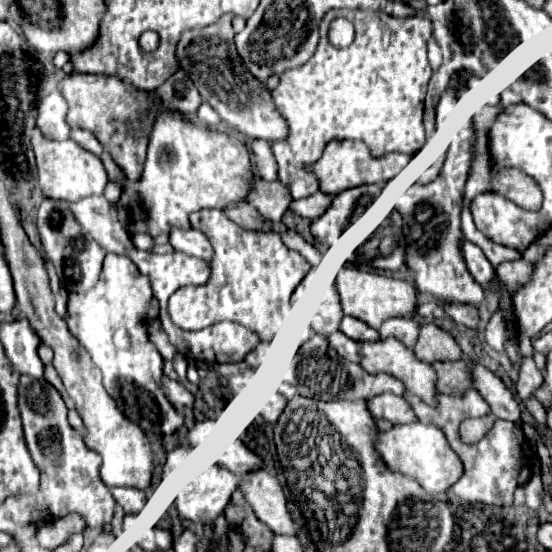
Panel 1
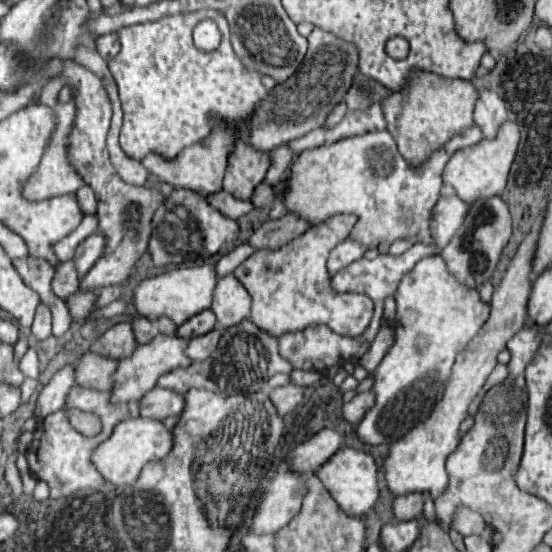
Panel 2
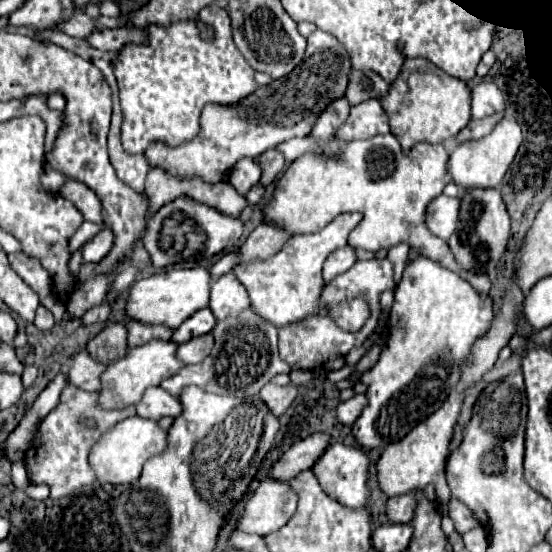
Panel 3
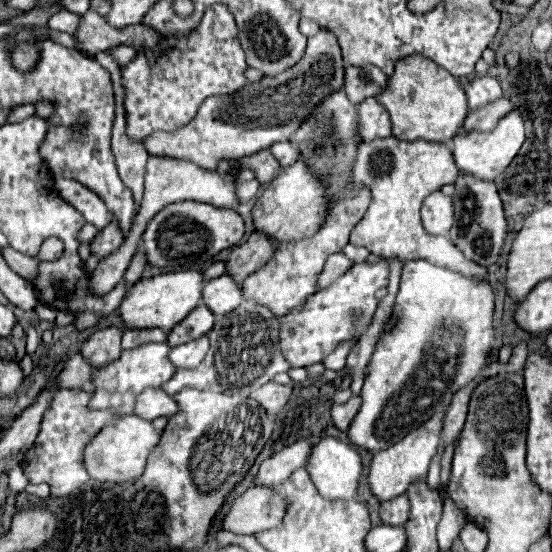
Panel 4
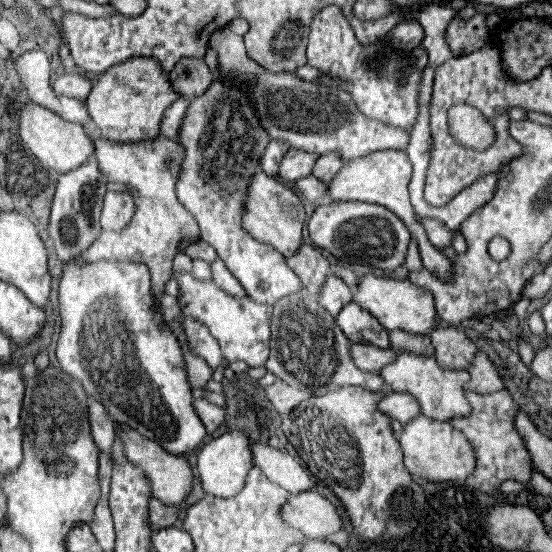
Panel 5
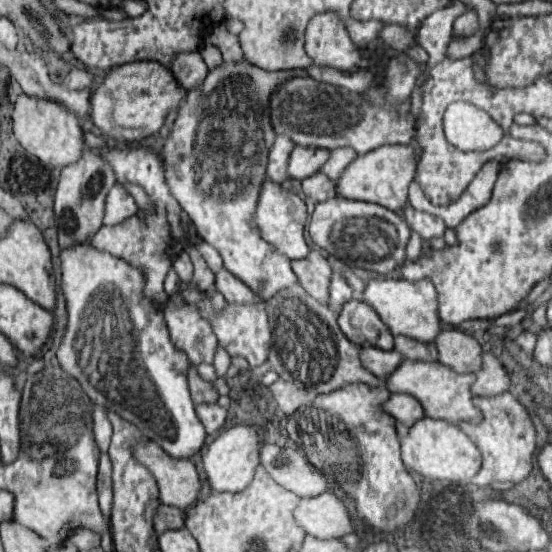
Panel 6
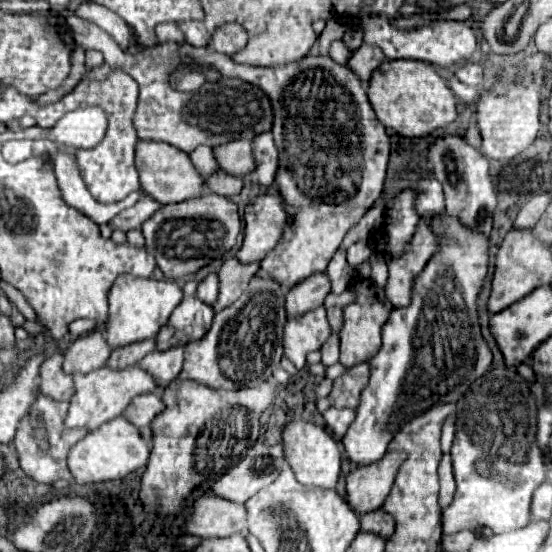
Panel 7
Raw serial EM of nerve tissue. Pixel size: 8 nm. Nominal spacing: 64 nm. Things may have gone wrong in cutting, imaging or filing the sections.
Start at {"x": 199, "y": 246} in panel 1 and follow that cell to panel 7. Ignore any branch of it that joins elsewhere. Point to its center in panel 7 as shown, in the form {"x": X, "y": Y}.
{"x": 307, "y": 296}

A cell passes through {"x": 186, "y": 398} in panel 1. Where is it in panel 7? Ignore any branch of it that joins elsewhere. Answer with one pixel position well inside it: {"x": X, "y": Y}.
{"x": 339, "y": 420}

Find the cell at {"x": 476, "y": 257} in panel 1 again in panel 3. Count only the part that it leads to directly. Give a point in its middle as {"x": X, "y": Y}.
{"x": 93, "y": 252}

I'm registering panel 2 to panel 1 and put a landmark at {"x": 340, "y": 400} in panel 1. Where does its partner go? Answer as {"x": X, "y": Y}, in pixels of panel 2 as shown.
{"x": 218, "y": 394}

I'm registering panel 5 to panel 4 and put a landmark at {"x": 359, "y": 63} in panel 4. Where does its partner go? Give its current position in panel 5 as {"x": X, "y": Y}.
{"x": 192, "y": 63}

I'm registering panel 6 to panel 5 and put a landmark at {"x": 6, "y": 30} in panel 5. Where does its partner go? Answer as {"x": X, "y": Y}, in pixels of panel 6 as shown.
{"x": 6, "y": 30}

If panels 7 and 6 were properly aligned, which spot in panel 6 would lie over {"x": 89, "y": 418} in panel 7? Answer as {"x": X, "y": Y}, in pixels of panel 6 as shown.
{"x": 462, "y": 418}

